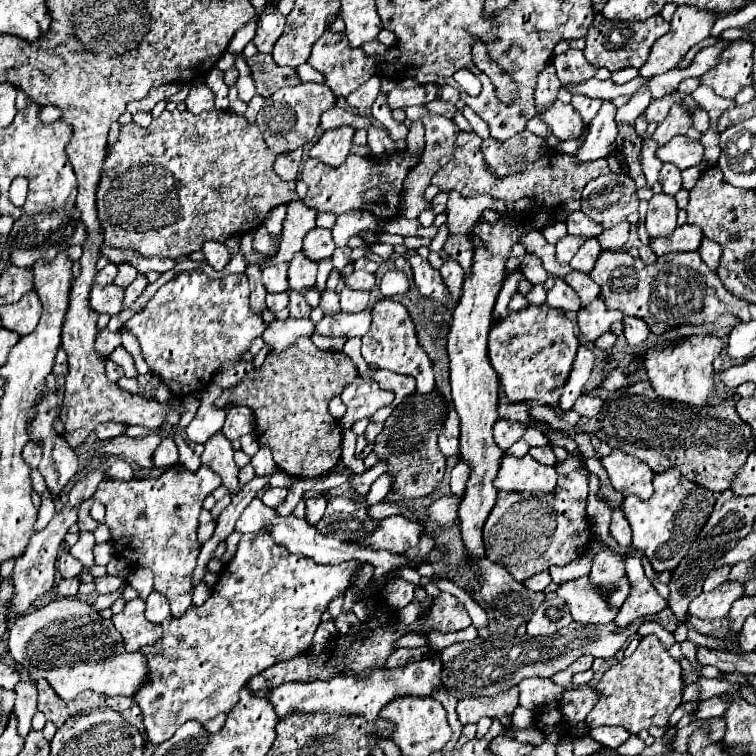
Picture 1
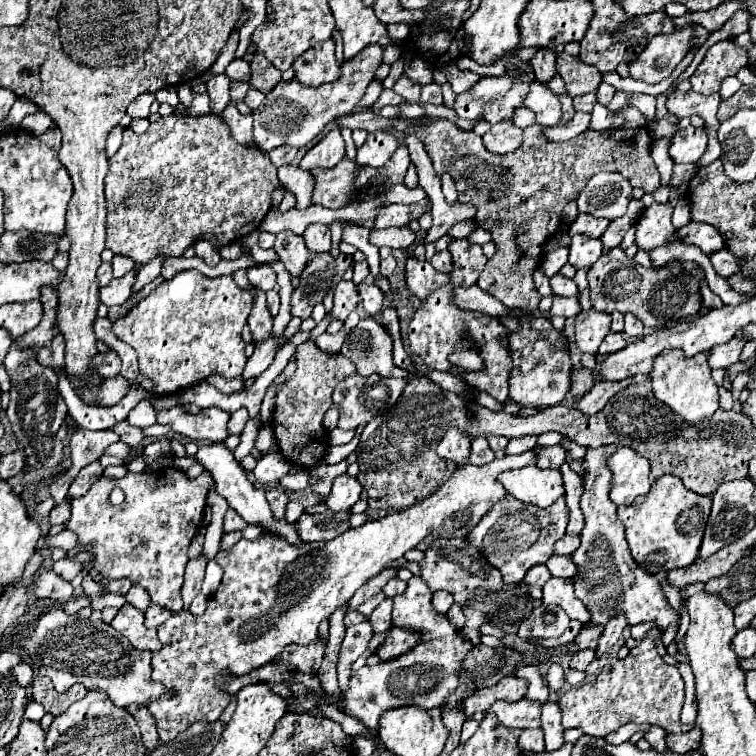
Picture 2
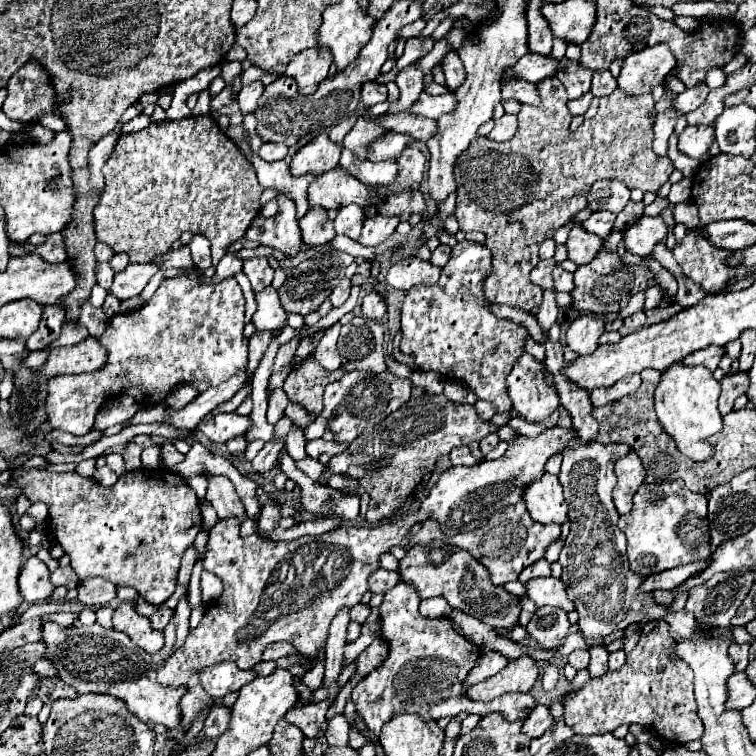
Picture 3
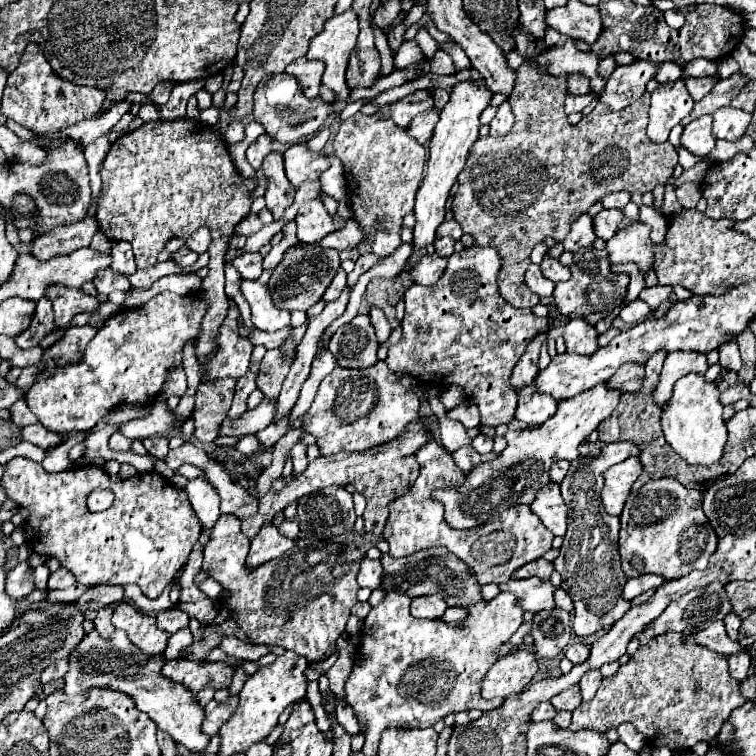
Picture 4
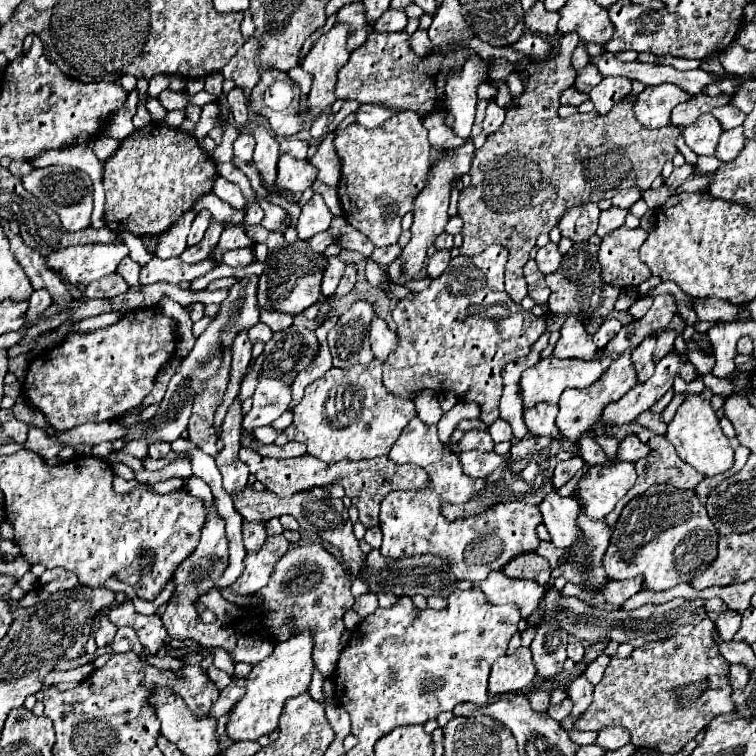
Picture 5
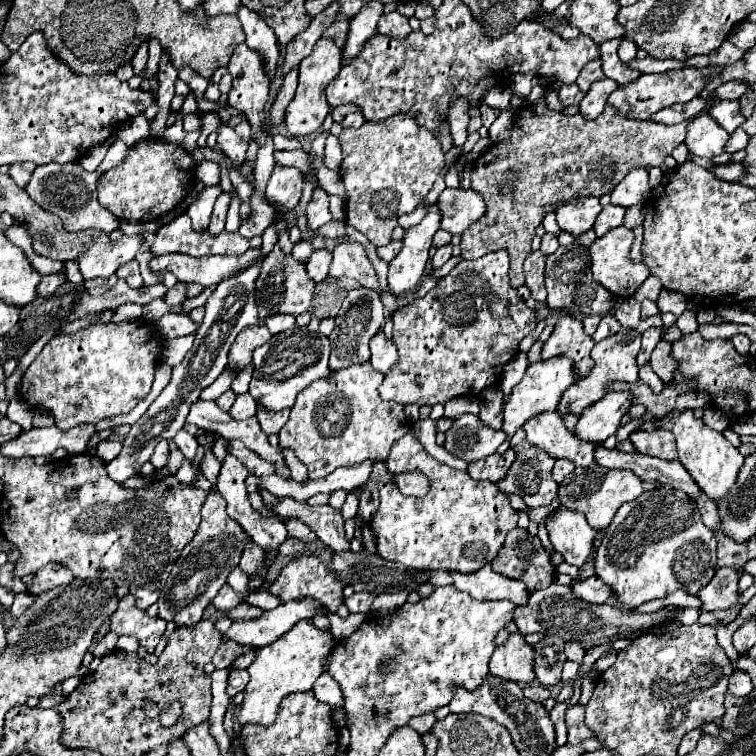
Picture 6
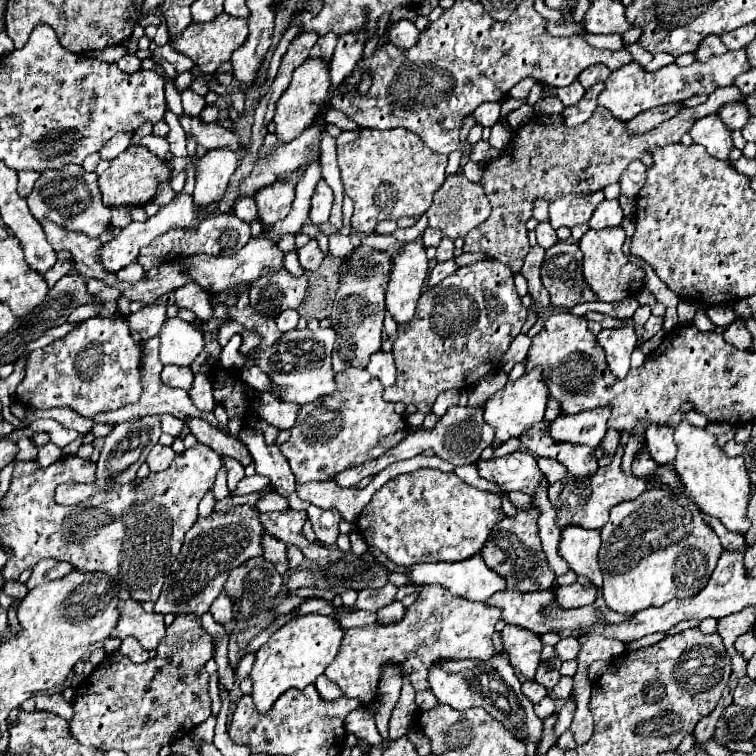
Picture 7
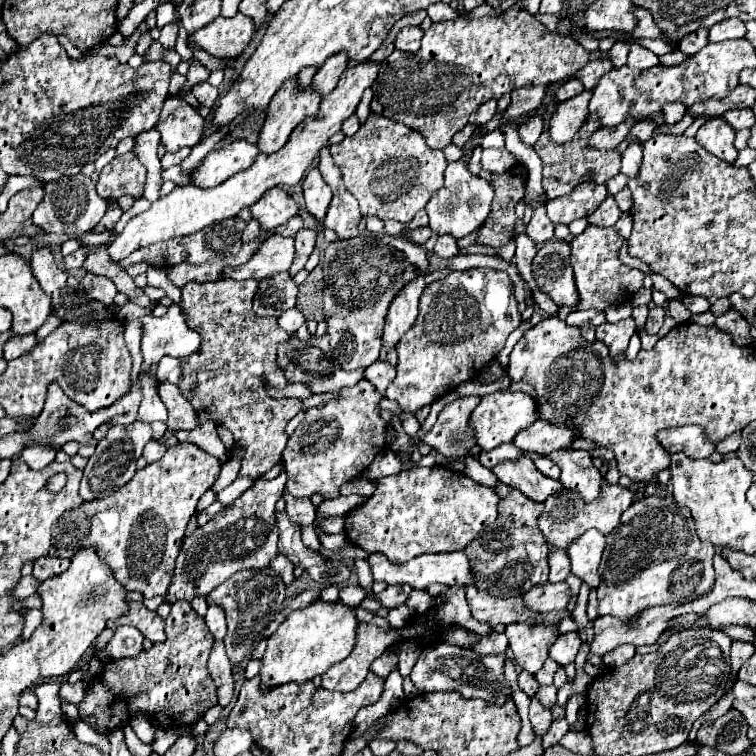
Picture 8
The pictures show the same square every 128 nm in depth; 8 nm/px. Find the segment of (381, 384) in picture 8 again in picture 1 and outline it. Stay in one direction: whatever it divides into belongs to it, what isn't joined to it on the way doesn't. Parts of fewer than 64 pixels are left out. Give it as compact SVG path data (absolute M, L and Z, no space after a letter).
M356 270L352 276L344 278L346 286L352 288L352 290L372 290L376 280L374 280L374 274L366 272L366 270Z

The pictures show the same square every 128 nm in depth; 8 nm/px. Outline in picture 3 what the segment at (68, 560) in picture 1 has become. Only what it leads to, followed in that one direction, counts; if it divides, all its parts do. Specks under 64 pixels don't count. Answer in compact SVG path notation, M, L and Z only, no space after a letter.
M70 566L66 568L56 568L52 572L52 582L54 586L66 586L66 588L76 588L78 586L78 576Z

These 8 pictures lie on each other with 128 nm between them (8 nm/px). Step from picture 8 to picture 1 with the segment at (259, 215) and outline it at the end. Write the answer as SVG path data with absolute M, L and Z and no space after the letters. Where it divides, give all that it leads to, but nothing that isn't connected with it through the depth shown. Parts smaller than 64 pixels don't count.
M340 126L334 130L326 130L320 140L310 148L310 156L326 162L328 166L340 166L352 148L352 126Z

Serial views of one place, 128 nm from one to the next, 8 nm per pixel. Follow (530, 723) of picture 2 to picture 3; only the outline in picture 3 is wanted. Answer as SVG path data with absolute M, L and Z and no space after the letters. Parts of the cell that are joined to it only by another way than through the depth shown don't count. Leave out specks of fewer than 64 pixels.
M400 582L384 594L384 602L380 606L382 636L390 644L390 654L352 690L352 702L356 704L356 712L364 718L366 726L374 734L380 734L382 726L394 714L402 712L416 712L432 720L454 718L460 712L478 716L502 712L508 722L526 720L538 706L532 694L506 694L490 702L474 702L468 696L462 696L464 678L468 676L470 668L474 668L480 648L454 632L448 618L424 618L418 604L420 596L408 582Z

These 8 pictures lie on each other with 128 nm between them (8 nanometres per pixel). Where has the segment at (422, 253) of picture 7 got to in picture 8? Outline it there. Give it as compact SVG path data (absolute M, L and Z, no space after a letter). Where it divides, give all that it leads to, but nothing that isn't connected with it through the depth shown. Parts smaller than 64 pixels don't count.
M418 270L416 278L408 282L396 296L394 302L390 304L390 310L386 314L386 326L384 326L384 344L396 346L396 342L406 334L418 316L418 300L424 290L424 272Z

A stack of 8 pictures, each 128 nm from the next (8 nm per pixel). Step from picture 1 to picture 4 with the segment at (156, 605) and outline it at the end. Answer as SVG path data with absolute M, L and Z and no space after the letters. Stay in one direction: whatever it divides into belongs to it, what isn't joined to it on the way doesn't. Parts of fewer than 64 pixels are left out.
M164 610L164 612L158 612L156 626L166 630L168 634L174 634L176 630L188 626L188 614L182 612L182 610Z

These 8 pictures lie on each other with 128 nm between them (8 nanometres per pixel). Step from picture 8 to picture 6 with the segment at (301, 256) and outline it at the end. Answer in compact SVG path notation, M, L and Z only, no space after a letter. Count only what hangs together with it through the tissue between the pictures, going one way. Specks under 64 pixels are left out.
M316 250L316 252L308 258L308 262L306 262L308 274L310 274L310 278L312 278L316 284L320 284L320 282L326 280L330 262L332 262L332 254L330 254L328 250Z

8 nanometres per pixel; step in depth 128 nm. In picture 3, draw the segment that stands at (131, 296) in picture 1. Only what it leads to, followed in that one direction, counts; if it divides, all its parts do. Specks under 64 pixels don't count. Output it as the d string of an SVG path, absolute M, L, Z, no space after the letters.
M188 246L180 248L180 250L170 250L166 254L158 254L154 260L154 264L160 266L160 270L168 270L168 268L190 268L194 262L190 262L190 250Z

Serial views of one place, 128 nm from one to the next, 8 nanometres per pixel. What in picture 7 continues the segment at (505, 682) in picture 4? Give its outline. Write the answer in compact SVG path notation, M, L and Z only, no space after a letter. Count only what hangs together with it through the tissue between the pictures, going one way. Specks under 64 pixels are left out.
M506 624L500 632L502 636L502 650L508 654L510 664L516 672L520 672L526 680L534 680L534 670L540 662L540 650L542 642L540 636L530 634L530 630L522 630L520 626Z

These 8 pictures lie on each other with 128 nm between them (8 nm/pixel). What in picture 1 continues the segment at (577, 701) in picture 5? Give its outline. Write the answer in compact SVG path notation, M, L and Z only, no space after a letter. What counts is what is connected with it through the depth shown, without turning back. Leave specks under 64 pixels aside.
M640 556L626 558L625 567L632 588L630 588L630 594L628 594L626 602L622 604L616 620L614 620L622 628L630 626L630 622L634 622L640 616L658 614L660 610L664 610L668 606L666 598L662 598L656 592L656 588L652 586L652 582L646 578Z

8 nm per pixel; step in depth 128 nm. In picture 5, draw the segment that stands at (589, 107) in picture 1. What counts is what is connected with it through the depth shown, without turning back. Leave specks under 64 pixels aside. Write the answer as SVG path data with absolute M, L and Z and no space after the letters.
M572 88L564 90L564 92L562 92L562 98L560 98L560 102L562 102L562 104L568 104L568 106L580 106L580 104L586 102L586 100L588 100L586 94L582 94L582 92L578 92L578 90L572 90Z

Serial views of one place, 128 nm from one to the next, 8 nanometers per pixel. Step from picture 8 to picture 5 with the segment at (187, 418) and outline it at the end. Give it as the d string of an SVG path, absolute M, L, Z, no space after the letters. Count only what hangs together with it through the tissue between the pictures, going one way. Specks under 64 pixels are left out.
M240 450L242 462L250 468L250 472L266 486L266 490L278 494L280 498L294 496L298 492L306 492L314 486L332 486L332 484L342 484L346 490L346 496L352 500L352 504L360 510L360 522L366 528L378 526L378 512L380 512L380 502L386 498L388 492L392 490L414 490L422 488L428 482L428 476L421 467L412 464L394 464L388 456L382 458L372 458L372 460L358 460L352 462L348 458L340 462L322 462L310 454L300 456L300 458L290 458L290 460L276 460L276 458L264 458L256 454L254 450Z

